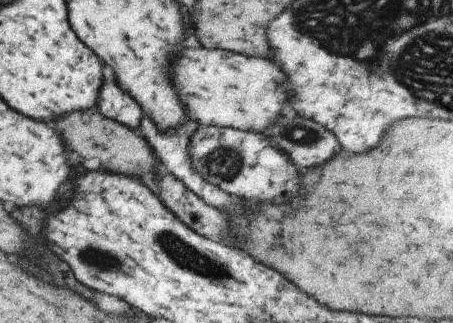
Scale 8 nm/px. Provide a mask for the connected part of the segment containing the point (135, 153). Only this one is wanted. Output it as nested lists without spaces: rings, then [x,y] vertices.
[[[94,108],[66,113],[64,117],[58,117],[53,122],[60,137],[64,135],[62,137],[64,145],[70,151],[74,151],[84,160],[96,157],[100,160],[101,167],[105,172],[136,177],[138,181],[146,185],[149,184],[149,180],[153,182],[154,179],[158,179],[154,169],[157,168],[160,161],[154,155],[154,151],[146,144],[146,141],[138,135],[138,131],[103,117]]]

